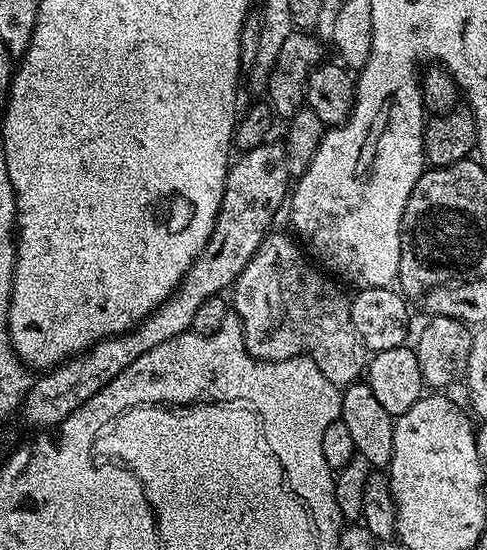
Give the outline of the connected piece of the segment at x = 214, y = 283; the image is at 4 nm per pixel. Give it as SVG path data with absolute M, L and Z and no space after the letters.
M269 140L262 146L242 153L238 162L236 159L230 165L215 228L203 252L199 252L169 300L126 334L104 338L80 354L66 359L61 365L42 373L25 394L19 407L19 418L29 426L38 426L38 431L52 431L67 421L75 408L87 404L87 400L91 400L91 396L95 396L99 388L111 384L111 380L115 380L115 376L119 376L123 368L135 364L135 360L139 360L143 352L151 352L151 348L186 333L192 327L195 311L199 304L203 304L203 300L218 297L232 287L243 268L247 268L251 256L255 256L265 235L270 233L272 226L269 225L280 212L281 205L284 202L286 205L287 195L291 190L291 175L287 168L284 145L277 143L276 146L273 142Z

